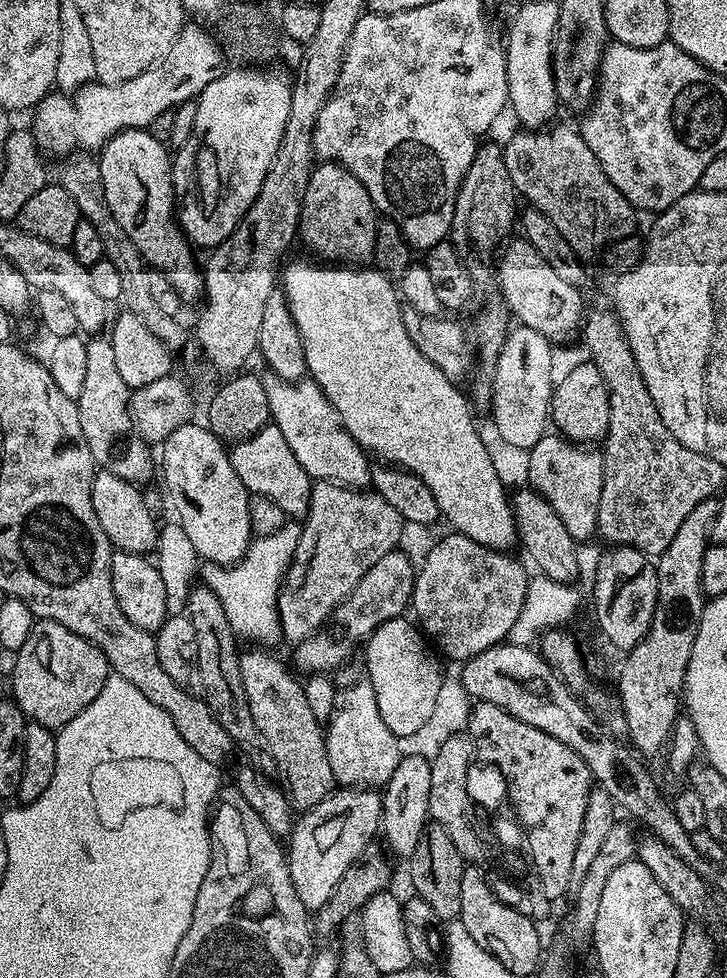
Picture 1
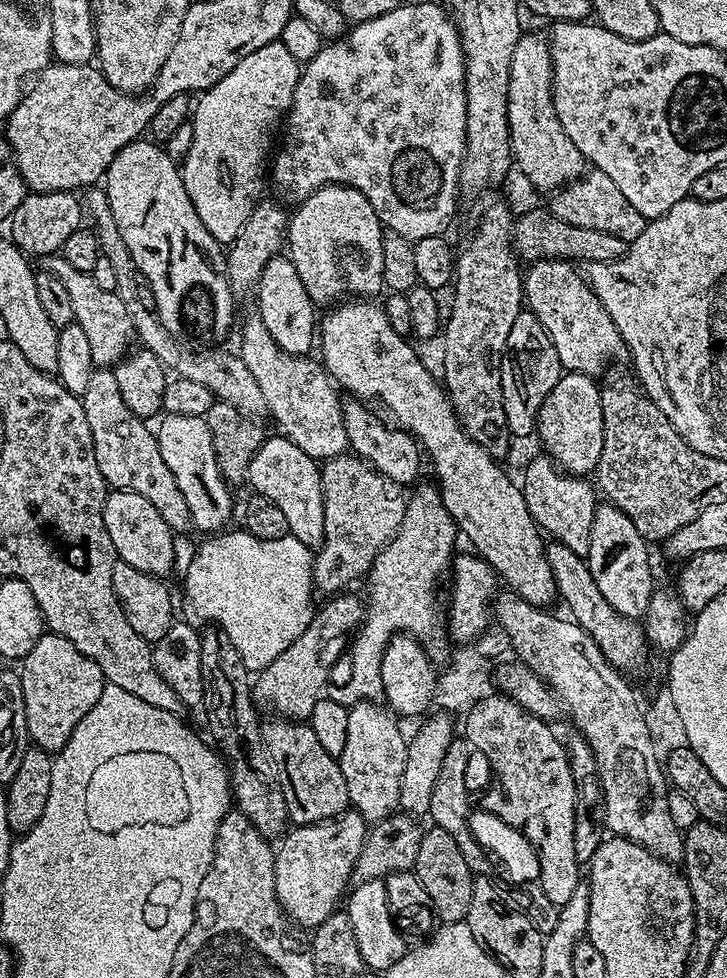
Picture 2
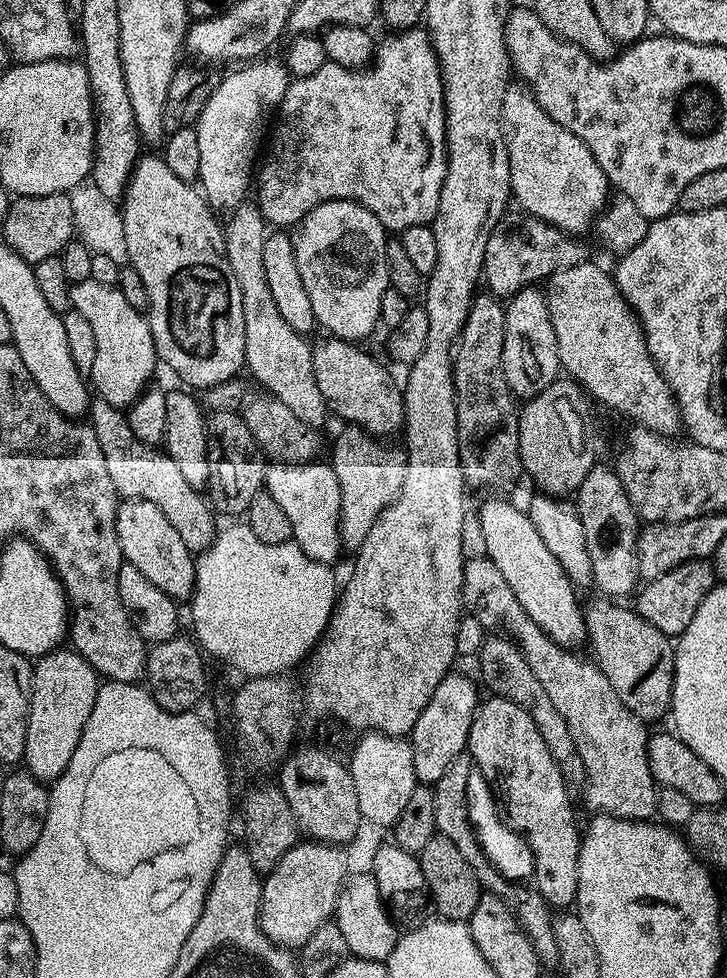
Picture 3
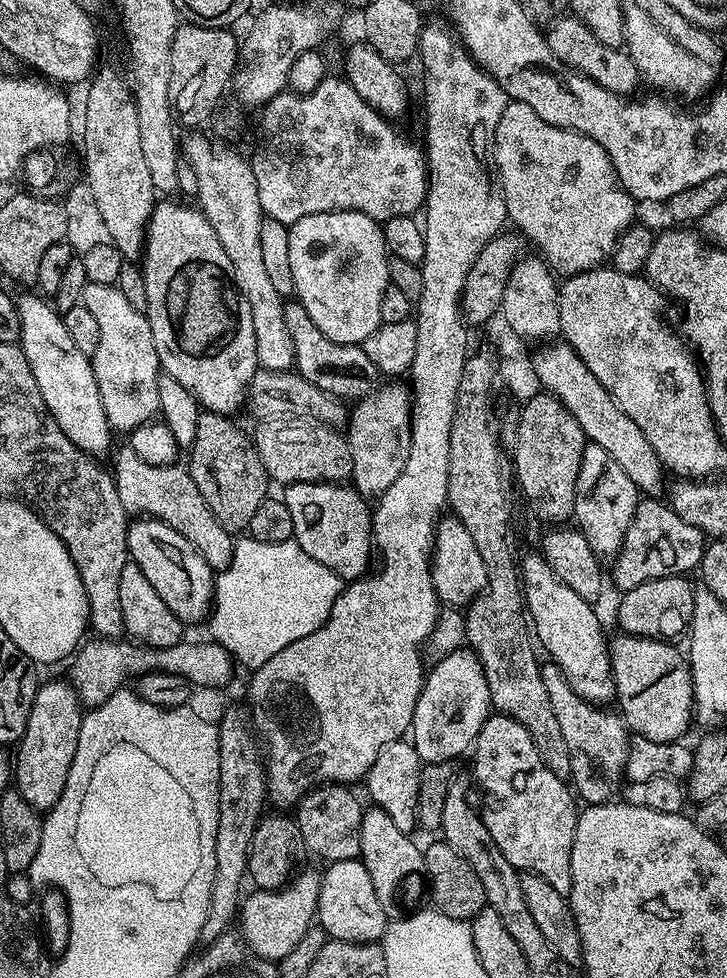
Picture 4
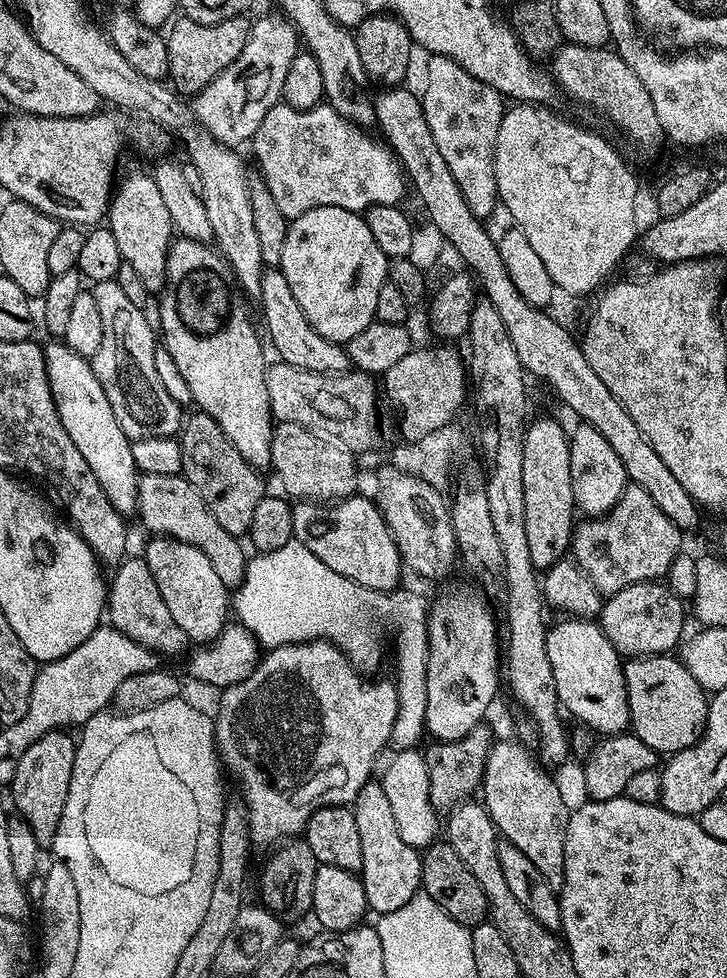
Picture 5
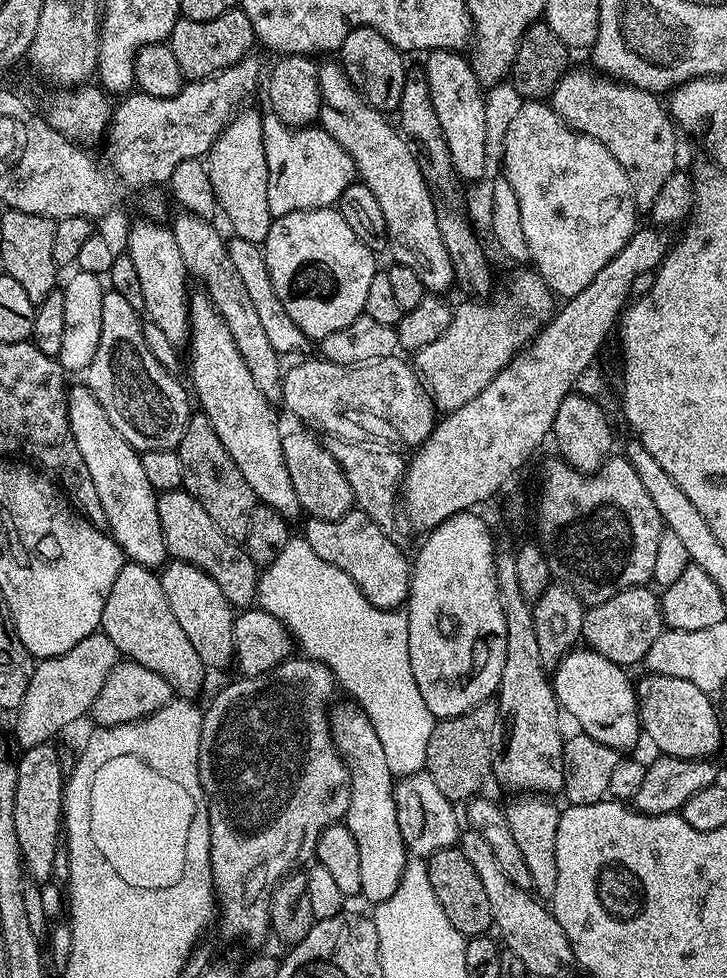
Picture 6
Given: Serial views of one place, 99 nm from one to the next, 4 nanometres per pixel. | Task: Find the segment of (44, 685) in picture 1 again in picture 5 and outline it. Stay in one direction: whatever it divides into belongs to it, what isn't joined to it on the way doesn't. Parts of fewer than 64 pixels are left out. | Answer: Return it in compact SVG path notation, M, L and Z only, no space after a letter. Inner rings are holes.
M64 730L42 734L42 738L38 738L38 742L34 742L26 754L22 754L22 762L18 762L18 770L14 770L10 785L12 800L20 811L17 812L19 819L28 823L34 838L42 846L51 845L62 818L62 810L66 806L66 794L70 790L77 741L68 736L71 735Z

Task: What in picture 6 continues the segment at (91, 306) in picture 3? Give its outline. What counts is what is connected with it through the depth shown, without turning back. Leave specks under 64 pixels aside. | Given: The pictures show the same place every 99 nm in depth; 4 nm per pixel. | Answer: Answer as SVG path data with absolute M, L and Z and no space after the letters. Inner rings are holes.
M113 290L105 291L102 298L102 334L86 379L86 386L106 410L110 422L114 422L114 430L137 452L179 449L190 415L189 389L185 385L184 389L177 377L150 354L141 313Z

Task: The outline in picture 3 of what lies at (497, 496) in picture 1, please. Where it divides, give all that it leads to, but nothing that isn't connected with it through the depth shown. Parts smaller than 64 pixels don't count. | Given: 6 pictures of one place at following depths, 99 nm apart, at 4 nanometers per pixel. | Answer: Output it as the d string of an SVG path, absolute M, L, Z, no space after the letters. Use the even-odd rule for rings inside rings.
M508 500L486 501L480 508L480 536L484 539L483 555L492 560L494 566L498 566L498 570L502 570L502 578L506 578L510 590L514 590L514 598L518 598L518 606L522 606L522 610L526 610L526 614L530 614L530 618L534 618L540 629L550 638L554 638L554 642L558 642L564 648L579 649L579 644L583 645L587 641L588 631L584 621L582 600L576 597L578 589L570 582L566 570L562 570L558 558L550 554L538 530L534 530L534 522L530 522L527 511L523 507L515 508Z

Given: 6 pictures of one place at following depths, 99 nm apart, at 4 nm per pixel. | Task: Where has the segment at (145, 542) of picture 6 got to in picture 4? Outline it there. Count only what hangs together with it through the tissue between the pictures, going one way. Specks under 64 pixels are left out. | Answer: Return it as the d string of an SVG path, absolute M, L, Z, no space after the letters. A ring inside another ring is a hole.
M17 295L15 302L22 322L18 343L26 354L26 362L30 362L30 371L38 382L42 402L46 402L46 410L50 410L54 422L62 426L62 434L66 434L70 442L91 456L103 457L103 452L113 447L114 430L108 425L106 410L102 410L102 394L98 394L91 359L82 354L74 338L70 338L63 315L43 295L35 295Z

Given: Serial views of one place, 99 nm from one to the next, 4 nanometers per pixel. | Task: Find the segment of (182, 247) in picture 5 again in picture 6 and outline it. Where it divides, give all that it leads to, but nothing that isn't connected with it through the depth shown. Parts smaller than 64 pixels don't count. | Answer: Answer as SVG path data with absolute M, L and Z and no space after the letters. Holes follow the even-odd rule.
M204 292L191 293L188 319L192 348L190 388L195 399L196 396L200 399L199 411L210 418L222 446L226 446L230 458L234 458L234 466L242 470L242 478L250 482L250 490L254 490L257 501L289 518L301 515L297 491L290 482L290 470L286 466L285 437L280 436L276 412L268 401L271 399L260 389L258 382L254 382L254 374L250 374L248 360L236 345L231 326L220 317L215 302Z

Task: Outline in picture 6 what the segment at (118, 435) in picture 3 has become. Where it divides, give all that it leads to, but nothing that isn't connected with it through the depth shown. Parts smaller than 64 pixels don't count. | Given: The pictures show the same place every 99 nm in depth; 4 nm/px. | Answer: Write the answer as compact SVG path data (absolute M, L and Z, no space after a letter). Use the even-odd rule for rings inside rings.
M183 490L161 492L157 495L156 505L162 538L172 560L190 562L210 574L210 578L218 582L218 590L226 594L233 609L244 610L257 603L258 566L250 558L247 548L222 534L222 530L214 526L214 518L206 514L198 498Z

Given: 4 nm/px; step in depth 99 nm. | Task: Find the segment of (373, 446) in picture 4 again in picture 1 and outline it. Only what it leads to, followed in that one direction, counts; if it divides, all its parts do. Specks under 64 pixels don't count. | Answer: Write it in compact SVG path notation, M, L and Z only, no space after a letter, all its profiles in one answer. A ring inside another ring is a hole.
M318 480L312 485L310 506L302 517L301 534L297 548L293 552L292 563L284 575L280 593L277 594L277 610L280 612L280 635L292 646L301 644L320 628L329 623L336 608L358 586L362 574L378 562L386 553L393 551L406 531L406 525L398 510L383 500L375 490L348 488L344 484L335 484L329 480Z

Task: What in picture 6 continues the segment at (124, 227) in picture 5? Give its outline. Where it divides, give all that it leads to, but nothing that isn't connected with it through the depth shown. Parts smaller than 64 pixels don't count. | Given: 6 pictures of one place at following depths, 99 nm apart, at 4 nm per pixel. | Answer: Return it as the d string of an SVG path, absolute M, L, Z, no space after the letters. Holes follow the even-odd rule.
M140 218L140 221L128 232L128 247L126 253L138 270L142 282L142 293L145 299L143 311L147 319L154 321L157 326L177 346L187 345L190 340L190 321L188 319L189 289L184 289L183 276L186 269L182 262L182 254L174 245L174 234L171 227L163 223Z

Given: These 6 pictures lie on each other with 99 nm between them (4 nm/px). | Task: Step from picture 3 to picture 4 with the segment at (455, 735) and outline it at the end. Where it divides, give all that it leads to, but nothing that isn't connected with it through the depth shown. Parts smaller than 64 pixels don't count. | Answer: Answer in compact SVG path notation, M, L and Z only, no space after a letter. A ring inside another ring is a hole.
M461 646L435 661L425 675L420 697L414 706L410 742L416 747L418 758L424 764L446 764L455 761L455 756L460 756L463 752L465 755L475 744L482 726L488 720L491 703L490 690L486 690L486 674L482 674L480 659L471 650Z

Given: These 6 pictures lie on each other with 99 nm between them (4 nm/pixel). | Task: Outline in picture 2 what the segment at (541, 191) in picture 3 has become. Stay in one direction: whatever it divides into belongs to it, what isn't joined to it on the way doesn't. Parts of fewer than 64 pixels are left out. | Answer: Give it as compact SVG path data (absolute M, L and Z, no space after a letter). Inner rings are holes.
M525 31L518 38L518 46L514 46L508 87L508 137L512 139L512 159L518 172L520 168L521 174L545 194L580 179L586 171L584 156L562 130L554 110L547 35Z

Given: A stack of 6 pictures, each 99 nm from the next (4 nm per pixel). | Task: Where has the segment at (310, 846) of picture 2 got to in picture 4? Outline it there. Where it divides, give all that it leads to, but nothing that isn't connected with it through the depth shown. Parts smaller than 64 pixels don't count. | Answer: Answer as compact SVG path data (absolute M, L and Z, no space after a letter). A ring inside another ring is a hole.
M297 871L283 888L275 888L273 892L252 890L243 897L239 907L238 932L243 936L245 944L254 954L262 958L279 962L302 942L308 928L313 927L318 910L318 894L320 893L321 873Z

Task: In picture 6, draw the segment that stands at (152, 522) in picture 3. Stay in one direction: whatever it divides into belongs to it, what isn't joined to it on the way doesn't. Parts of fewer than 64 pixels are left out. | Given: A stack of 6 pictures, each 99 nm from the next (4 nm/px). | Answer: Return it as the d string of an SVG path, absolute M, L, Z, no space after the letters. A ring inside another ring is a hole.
M172 560L163 565L159 573L160 585L166 594L166 602L170 602L170 610L174 610L174 618L178 618L178 626L186 630L186 638L194 646L198 658L202 658L205 666L212 664L216 668L224 668L233 663L234 650L234 609L232 604L218 590L218 582L210 578L198 566L190 562Z

